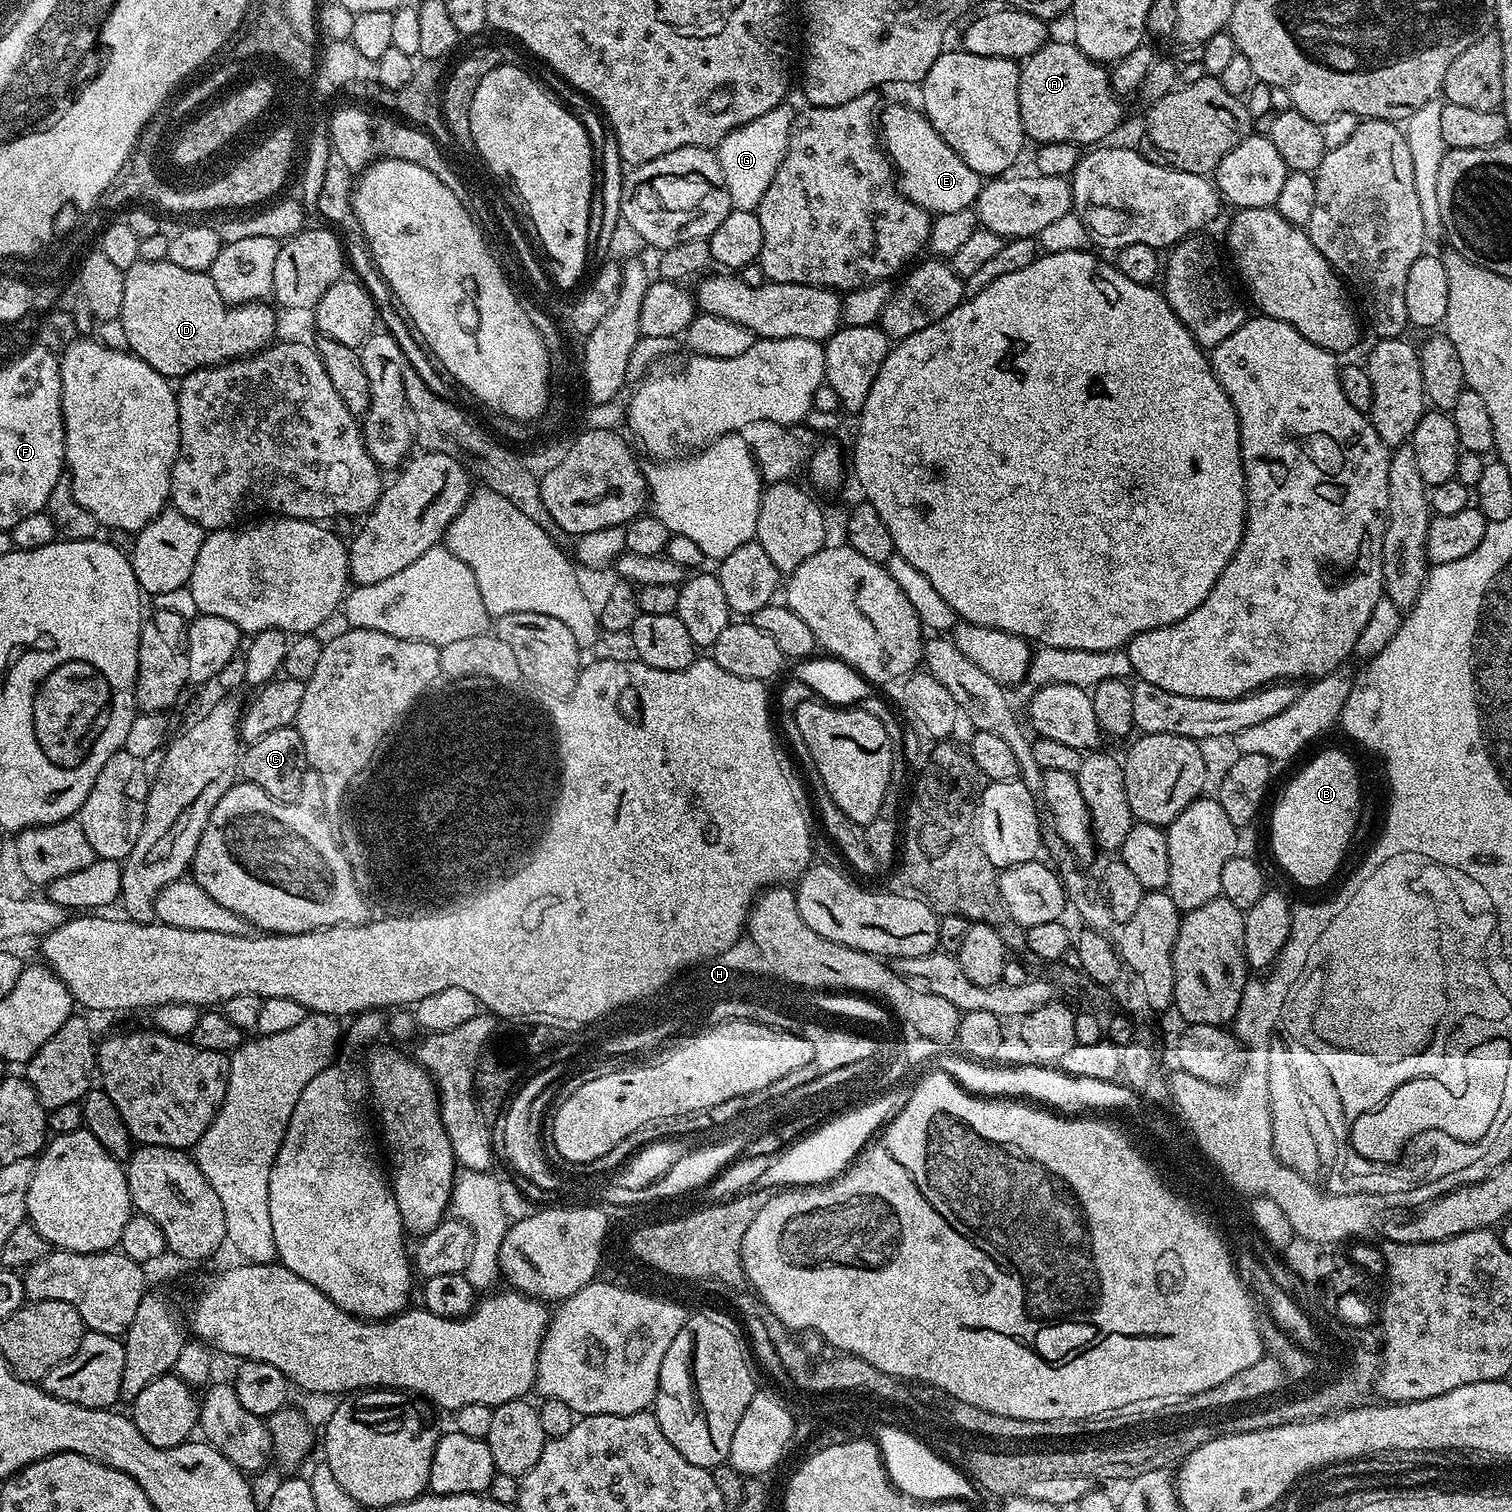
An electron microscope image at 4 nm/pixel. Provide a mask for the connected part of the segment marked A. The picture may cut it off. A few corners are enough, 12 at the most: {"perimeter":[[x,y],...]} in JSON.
{"perimeter":[[1074,42],[1020,64],[1029,141],[1096,146],[1119,126],[1109,69]]}

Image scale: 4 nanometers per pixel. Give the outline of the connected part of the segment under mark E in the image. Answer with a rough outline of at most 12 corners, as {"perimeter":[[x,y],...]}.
{"perimeter":[[919,107],[878,132],[898,191],[929,214],[973,207],[982,177]]}

